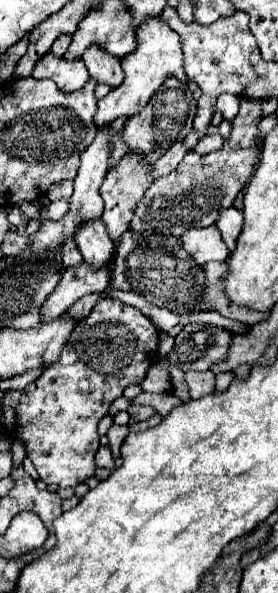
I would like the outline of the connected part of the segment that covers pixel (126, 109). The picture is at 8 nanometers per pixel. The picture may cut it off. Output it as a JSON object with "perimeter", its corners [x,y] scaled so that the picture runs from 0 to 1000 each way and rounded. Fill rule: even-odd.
{"perimeter":[[[572,29],[529,32],[522,42],[493,49],[493,83],[478,86],[478,93],[435,99],[435,110],[450,120],[450,137],[435,140],[435,147],[399,150],[392,160],[349,174],[349,191],[335,197],[335,207],[349,214],[399,211],[428,197],[471,201],[478,194],[507,191],[507,184],[536,174],[543,160],[572,150],[572,143],[594,137],[608,123],[622,123],[651,140],[673,140],[644,59],[615,46],[594,46],[594,39],[572,39]]]}

